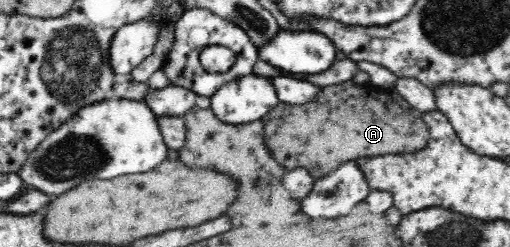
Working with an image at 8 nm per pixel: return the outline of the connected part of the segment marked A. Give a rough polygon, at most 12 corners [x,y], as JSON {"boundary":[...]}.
{"boundary":[[349,80],[262,119],[283,168],[427,148],[389,89]]}

